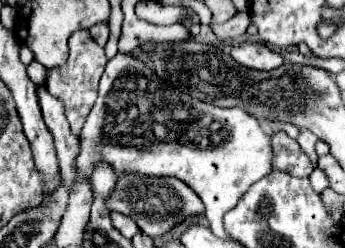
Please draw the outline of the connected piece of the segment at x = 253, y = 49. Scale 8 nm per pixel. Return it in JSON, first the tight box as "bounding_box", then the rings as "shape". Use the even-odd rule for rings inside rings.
{"bounding_box":[230,41,284,71],"shape":[[[246,41],[242,45],[234,45],[230,55],[240,65],[244,65],[248,69],[258,69],[258,71],[272,71],[284,63],[284,59],[278,53],[270,51],[264,43]]]}

